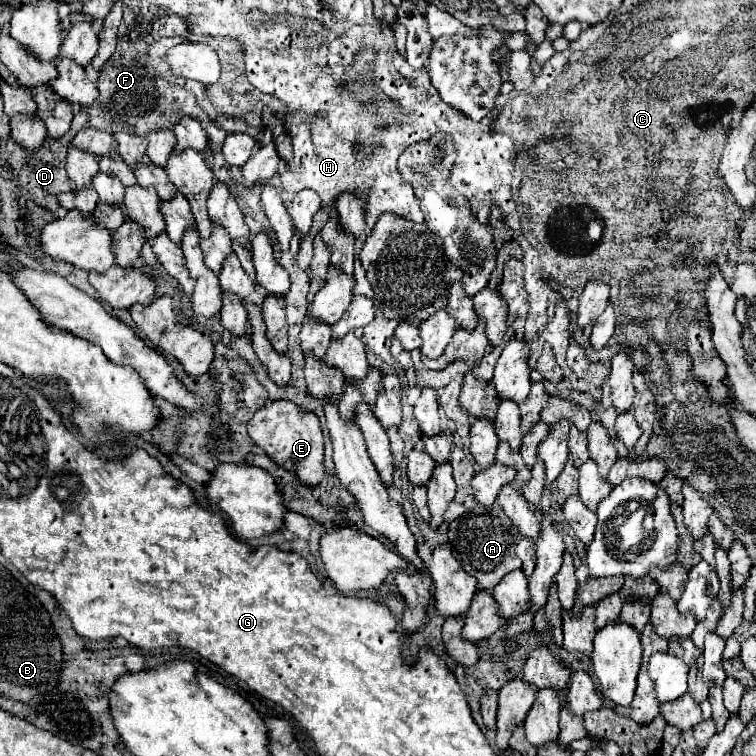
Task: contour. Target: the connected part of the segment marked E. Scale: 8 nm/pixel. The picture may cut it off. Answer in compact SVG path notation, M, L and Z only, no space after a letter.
M271 401L263 405L247 423L247 431L251 439L265 449L265 453L283 469L297 473L299 481L305 485L315 487L323 481L325 469L321 469L323 463L323 433L319 425L319 417L311 411L305 411L293 401Z

